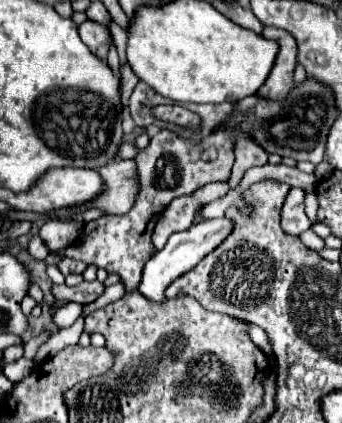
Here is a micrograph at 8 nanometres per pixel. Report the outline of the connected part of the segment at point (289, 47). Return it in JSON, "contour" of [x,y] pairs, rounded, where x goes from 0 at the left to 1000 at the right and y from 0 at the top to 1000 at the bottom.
{"contour":[[[801,61],[772,66],[766,85],[784,95],[807,95],[819,104],[819,123],[807,132],[795,170],[784,175],[784,189],[760,203],[749,227],[772,232],[772,236],[801,236],[801,241],[825,236],[830,241],[836,222],[860,208],[854,147],[865,151],[865,95],[836,71],[813,71]]]}

